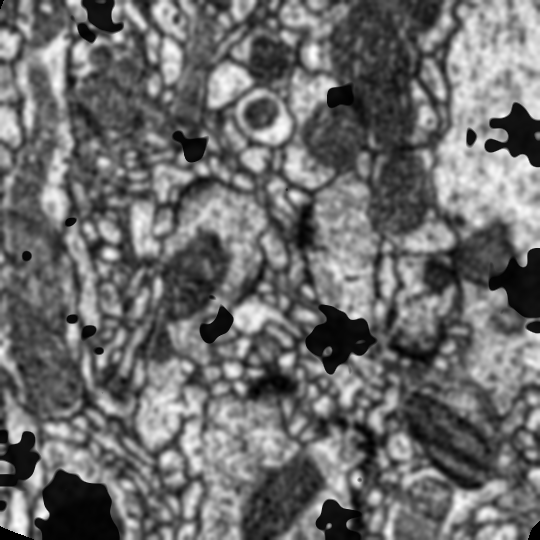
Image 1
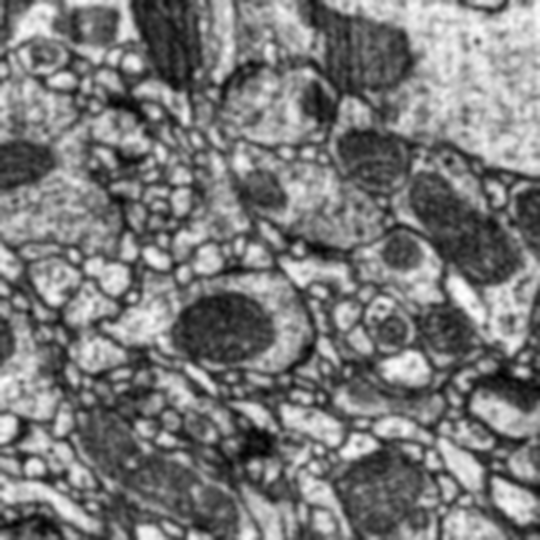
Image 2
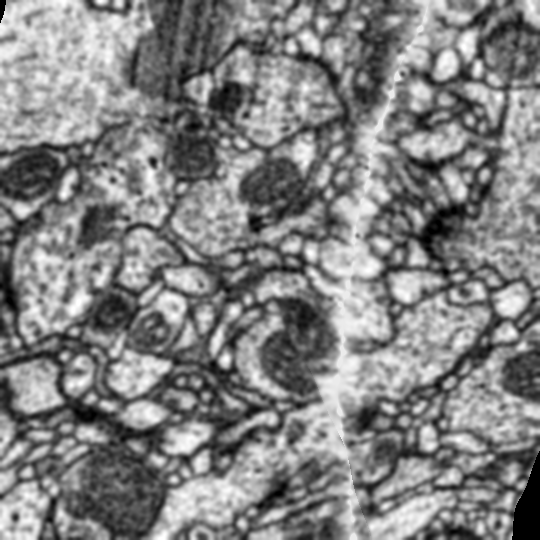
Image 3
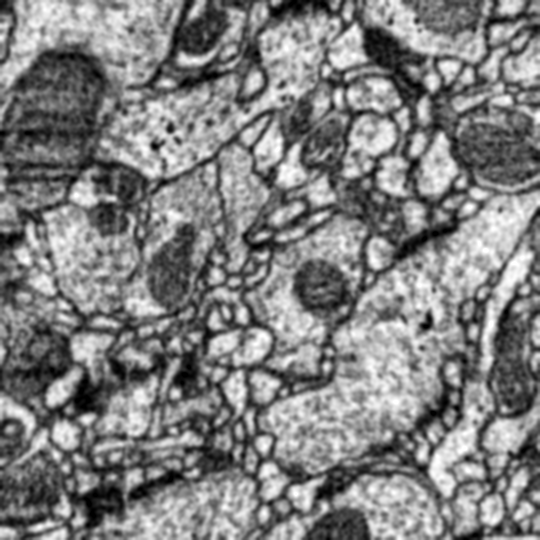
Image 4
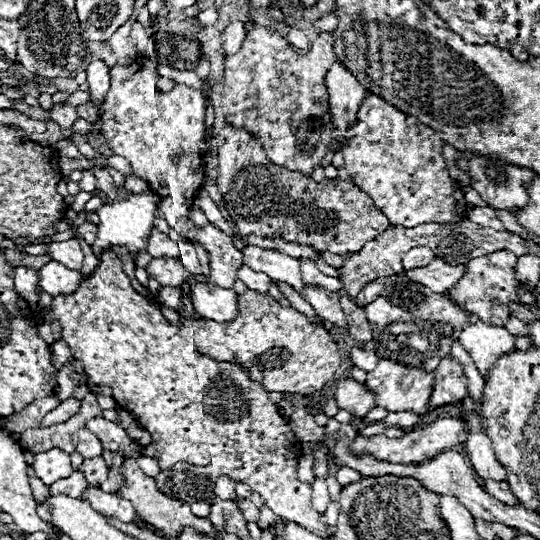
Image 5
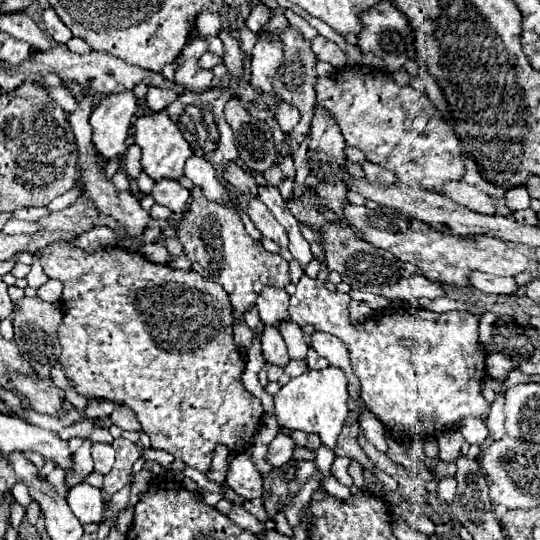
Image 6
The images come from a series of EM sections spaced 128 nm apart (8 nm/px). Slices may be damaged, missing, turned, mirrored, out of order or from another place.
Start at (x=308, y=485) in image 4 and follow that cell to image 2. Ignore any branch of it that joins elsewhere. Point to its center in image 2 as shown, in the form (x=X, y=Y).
(x=20, y=303)

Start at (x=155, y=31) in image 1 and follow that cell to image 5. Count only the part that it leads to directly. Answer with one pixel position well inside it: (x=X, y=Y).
(x=500, y=491)

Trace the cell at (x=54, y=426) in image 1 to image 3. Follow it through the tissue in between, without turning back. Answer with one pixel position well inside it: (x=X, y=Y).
(x=428, y=437)

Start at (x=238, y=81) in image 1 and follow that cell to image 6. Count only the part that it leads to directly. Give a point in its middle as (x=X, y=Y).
(x=165, y=151)

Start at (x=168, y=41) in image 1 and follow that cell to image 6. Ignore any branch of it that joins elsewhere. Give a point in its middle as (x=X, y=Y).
(x=168, y=192)

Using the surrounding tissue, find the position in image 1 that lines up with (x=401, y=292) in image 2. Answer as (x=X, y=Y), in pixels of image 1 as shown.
(x=298, y=123)

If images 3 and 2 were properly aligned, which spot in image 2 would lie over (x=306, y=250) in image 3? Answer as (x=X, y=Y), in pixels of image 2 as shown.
(x=230, y=247)

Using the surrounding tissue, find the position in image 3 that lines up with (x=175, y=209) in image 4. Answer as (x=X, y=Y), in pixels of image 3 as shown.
(x=214, y=199)

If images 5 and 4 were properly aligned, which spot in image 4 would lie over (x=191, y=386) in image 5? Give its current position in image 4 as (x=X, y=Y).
(x=389, y=350)

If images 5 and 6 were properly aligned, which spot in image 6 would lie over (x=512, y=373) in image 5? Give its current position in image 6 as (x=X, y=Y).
(x=162, y=36)

